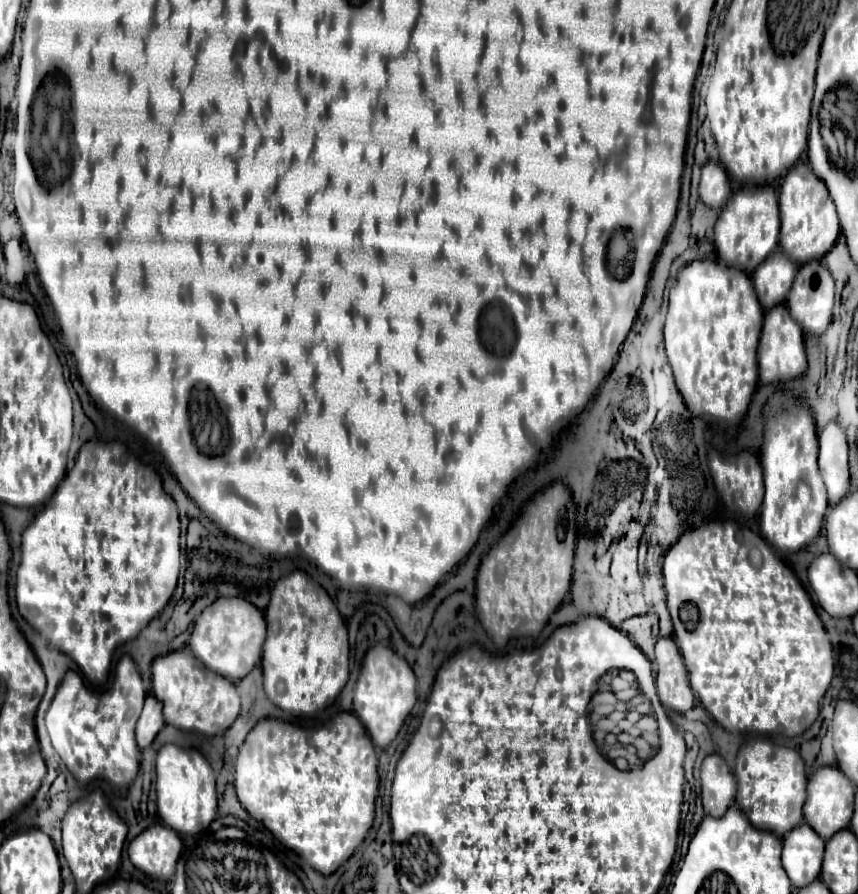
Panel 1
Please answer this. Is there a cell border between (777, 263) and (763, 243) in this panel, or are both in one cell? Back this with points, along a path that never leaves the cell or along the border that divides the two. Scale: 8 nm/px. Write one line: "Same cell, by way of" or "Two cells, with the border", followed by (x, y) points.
Two cells, with the border (751, 275), (755, 272), (755, 269), (761, 263), (763, 263), (765, 259), (767, 259), (769, 255), (772, 255), (776, 250), (779, 249)

